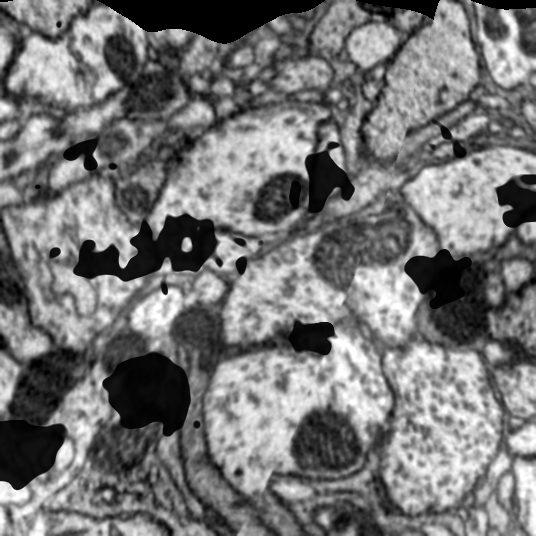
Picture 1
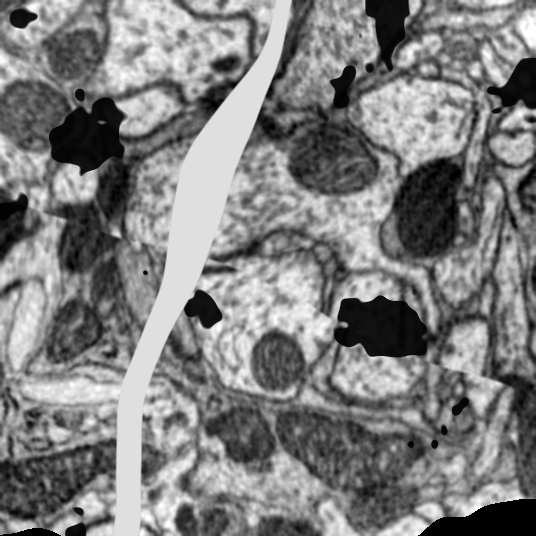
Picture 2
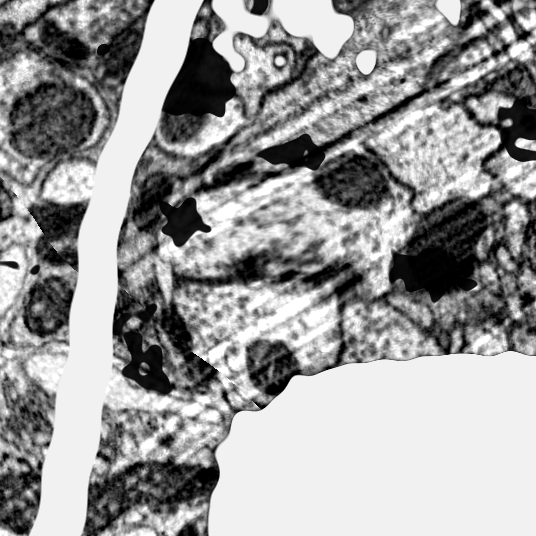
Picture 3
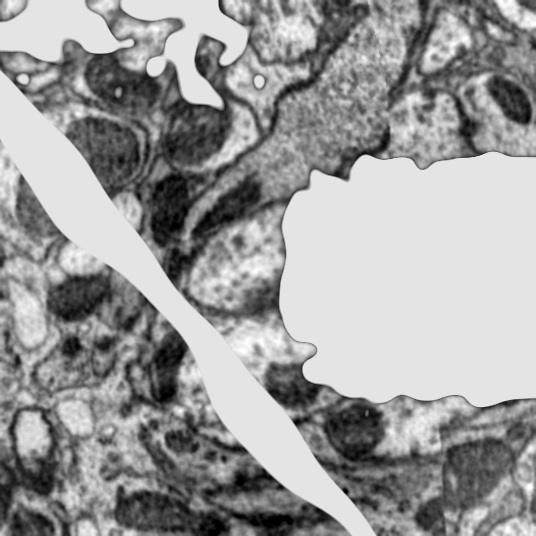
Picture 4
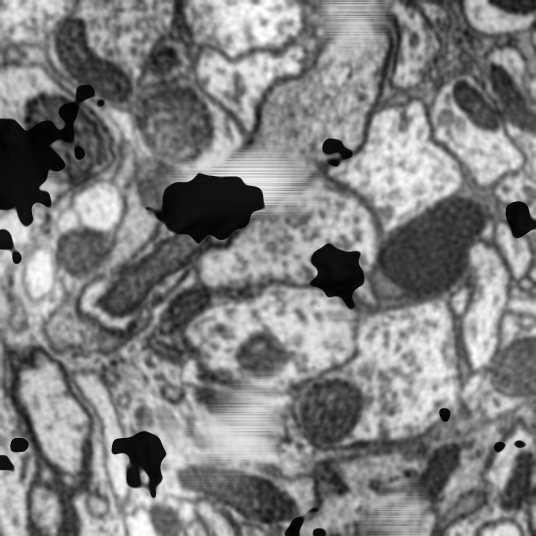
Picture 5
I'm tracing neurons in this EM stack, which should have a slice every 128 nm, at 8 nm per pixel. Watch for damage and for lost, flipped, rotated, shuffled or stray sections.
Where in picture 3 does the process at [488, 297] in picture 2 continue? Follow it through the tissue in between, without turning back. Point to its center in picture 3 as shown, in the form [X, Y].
[514, 308]

